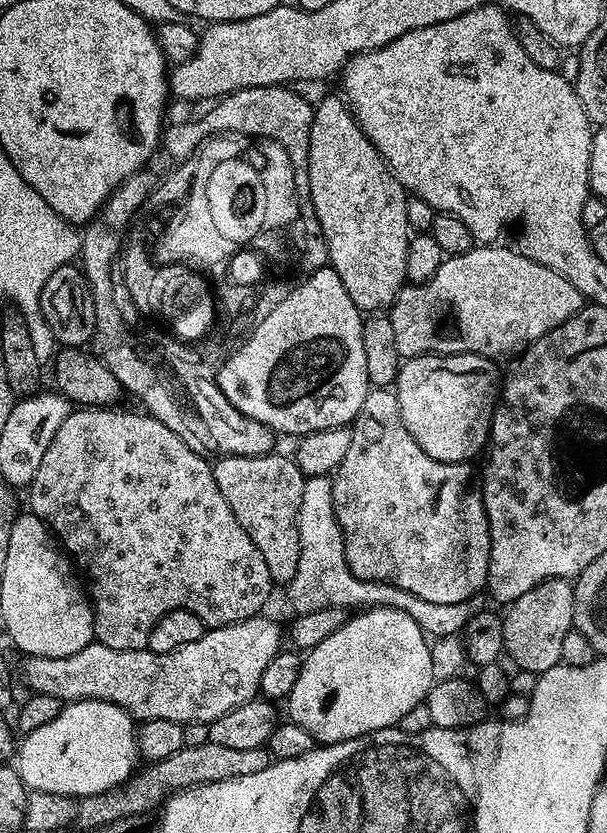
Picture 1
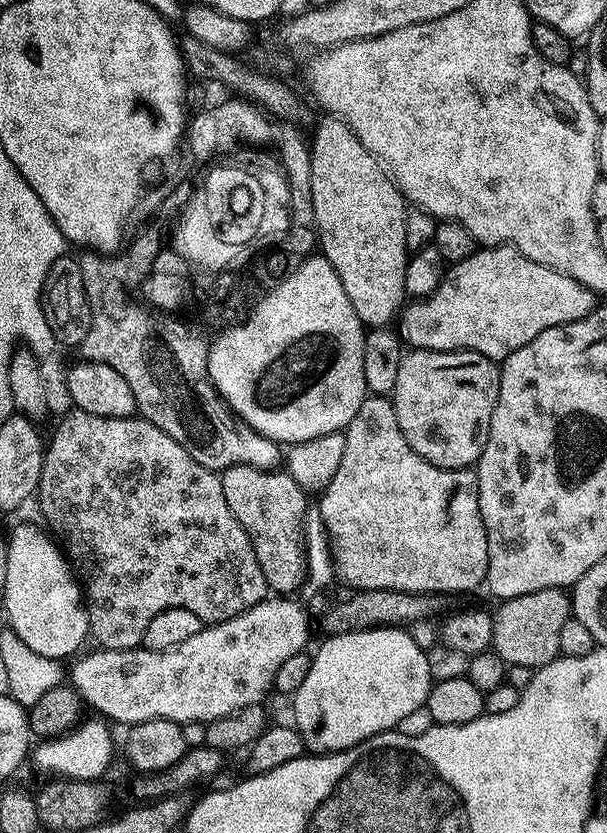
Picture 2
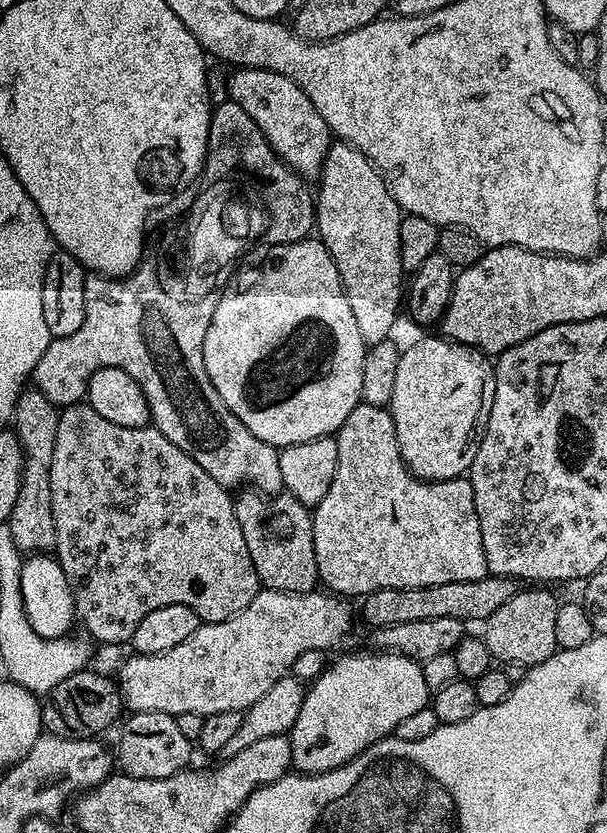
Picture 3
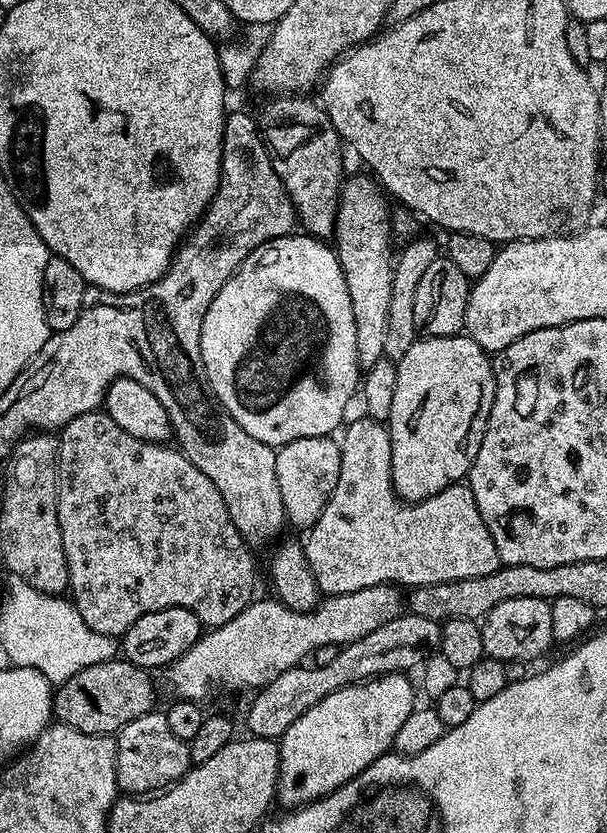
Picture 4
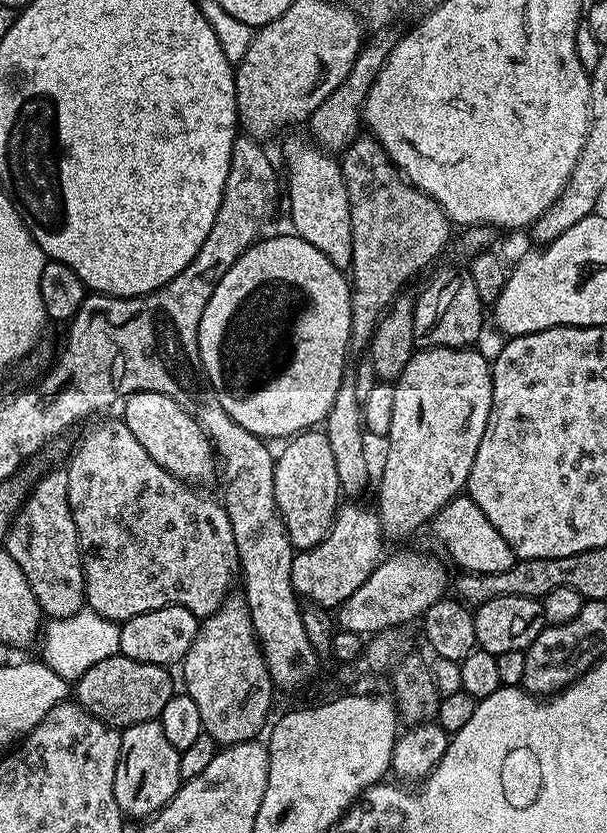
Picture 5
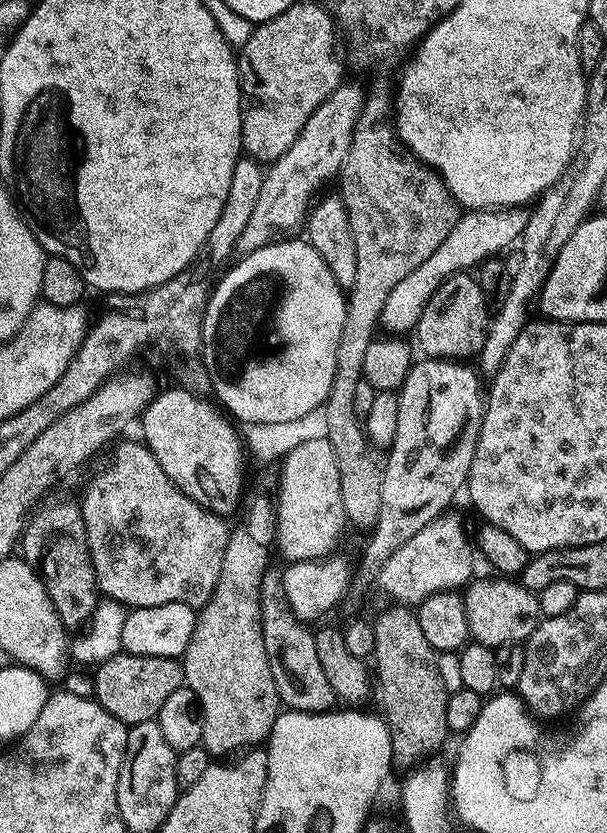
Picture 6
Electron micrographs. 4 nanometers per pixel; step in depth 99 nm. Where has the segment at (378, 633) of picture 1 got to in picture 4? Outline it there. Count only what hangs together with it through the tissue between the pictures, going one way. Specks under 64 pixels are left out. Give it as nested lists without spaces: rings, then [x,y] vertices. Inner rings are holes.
[[[394,672],[366,680],[364,683],[348,685],[322,698],[294,721],[278,740],[280,777],[276,783],[276,800],[288,804],[284,806],[311,804],[314,800],[329,796],[335,788],[341,788],[346,782],[362,774],[362,770],[366,770],[366,766],[370,766],[379,756],[385,755],[395,745],[402,722],[410,718],[412,709],[418,704],[417,689],[414,684],[412,689],[407,678],[409,677],[403,672]]]

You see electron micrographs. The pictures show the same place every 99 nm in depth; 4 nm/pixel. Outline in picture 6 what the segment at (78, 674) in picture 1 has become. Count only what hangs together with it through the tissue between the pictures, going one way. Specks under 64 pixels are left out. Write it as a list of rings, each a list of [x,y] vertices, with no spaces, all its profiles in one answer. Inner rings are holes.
[[[449,510],[443,516],[434,518],[434,522],[422,526],[422,530],[418,530],[418,534],[414,534],[414,538],[410,538],[410,542],[406,542],[406,546],[398,546],[398,550],[394,550],[382,566],[378,581],[379,587],[384,587],[390,595],[397,599],[395,601],[399,605],[420,605],[428,596],[434,595],[436,592],[463,589],[473,579],[472,548],[474,552],[474,544],[473,541],[472,544],[468,541],[468,532],[464,529],[463,522],[454,513],[455,511]]]

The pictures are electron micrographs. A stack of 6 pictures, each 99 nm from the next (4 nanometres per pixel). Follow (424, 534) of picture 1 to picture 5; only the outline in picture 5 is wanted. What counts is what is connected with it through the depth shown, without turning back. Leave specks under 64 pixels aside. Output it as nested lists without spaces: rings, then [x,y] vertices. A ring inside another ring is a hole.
[[[461,494],[452,499],[441,512],[430,521],[430,529],[436,535],[438,543],[444,547],[444,552],[465,573],[481,572],[482,574],[498,574],[502,570],[510,570],[516,564],[514,550],[494,530],[494,525],[482,510],[478,510],[476,503],[467,494]],[[341,503],[336,509],[336,517],[332,519],[332,530],[326,534],[326,538],[322,538],[322,542],[313,548],[297,551],[292,557],[290,578],[297,597],[320,608],[339,609],[385,559],[384,543],[386,537],[380,517],[373,509],[371,512],[360,504]]]

